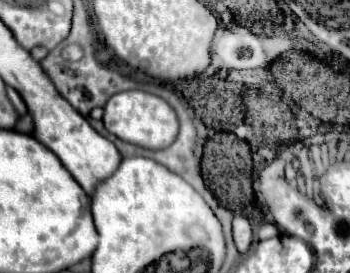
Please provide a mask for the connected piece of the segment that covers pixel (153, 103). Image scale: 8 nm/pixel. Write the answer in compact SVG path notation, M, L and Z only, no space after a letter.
M123 91L123 93L113 95L105 105L103 123L107 131L111 131L113 135L119 135L119 139L145 147L145 149L169 147L175 141L177 131L179 131L177 115L171 109L171 105L165 99L145 93L145 91Z

